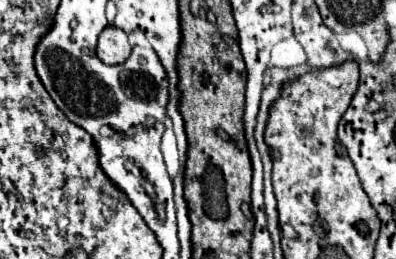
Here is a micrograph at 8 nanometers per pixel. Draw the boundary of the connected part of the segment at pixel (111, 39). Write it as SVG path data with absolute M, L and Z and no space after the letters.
M108 26L102 30L98 36L98 46L96 46L96 56L104 64L122 64L128 58L128 52L132 50L128 36L124 30Z

